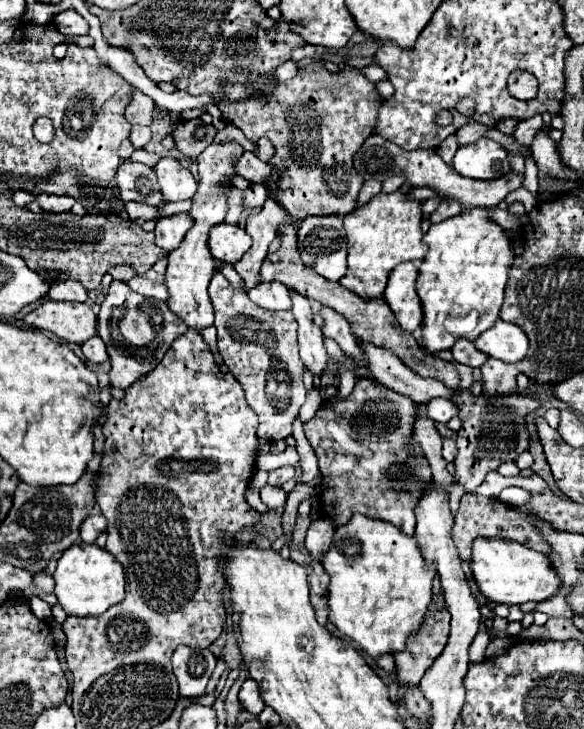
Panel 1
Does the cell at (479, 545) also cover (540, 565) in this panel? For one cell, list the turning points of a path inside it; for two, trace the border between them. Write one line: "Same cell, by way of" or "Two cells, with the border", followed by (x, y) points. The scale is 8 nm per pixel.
Same cell, by way of (514, 569)

